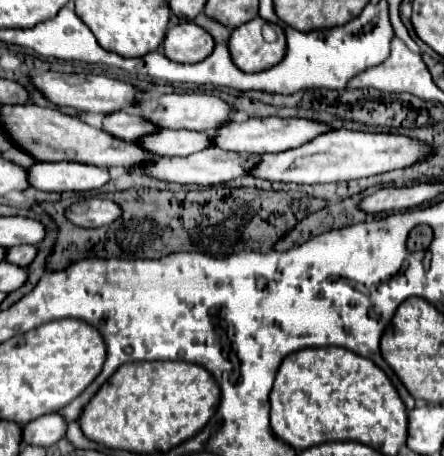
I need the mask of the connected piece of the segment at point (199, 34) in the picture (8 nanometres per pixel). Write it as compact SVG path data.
M183 22L167 32L163 46L165 56L173 58L175 62L195 64L205 60L213 52L215 40L205 28L193 22Z

